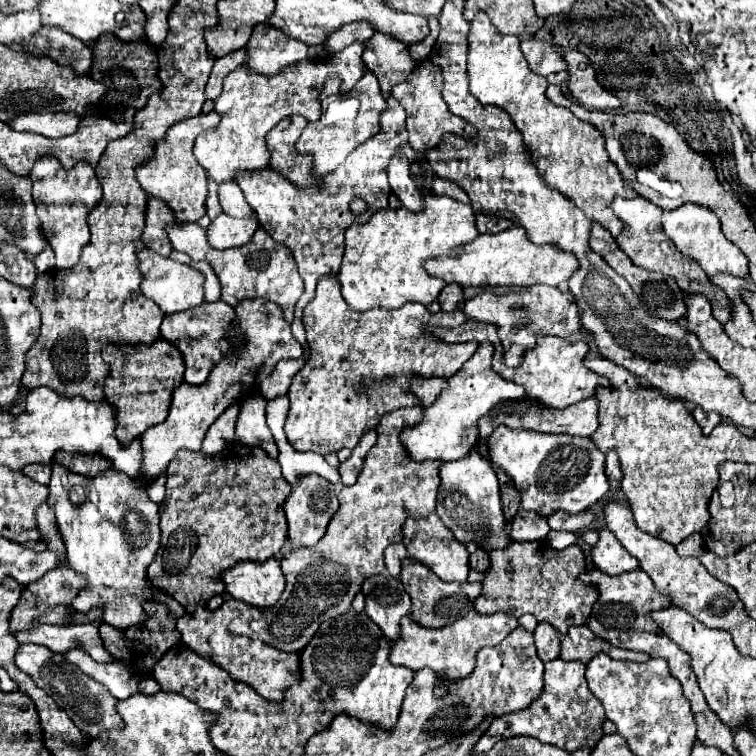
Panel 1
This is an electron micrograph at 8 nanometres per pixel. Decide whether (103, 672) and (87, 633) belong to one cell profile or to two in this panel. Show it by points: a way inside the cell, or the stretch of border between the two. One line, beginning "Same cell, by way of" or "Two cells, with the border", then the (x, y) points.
Two cells, with the border (60, 654), (60, 652), (80, 648), (80, 650), (85, 650), (91, 655), (97, 663), (119, 663)

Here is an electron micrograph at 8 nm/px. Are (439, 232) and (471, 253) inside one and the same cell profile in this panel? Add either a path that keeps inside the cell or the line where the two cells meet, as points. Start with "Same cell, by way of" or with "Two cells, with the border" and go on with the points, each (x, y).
Two cells, with the border (446, 284), (442, 279), (435, 279), (434, 276), (430, 276), (423, 267), (424, 262), (431, 257), (448, 254), (455, 247), (470, 243), (480, 235)

